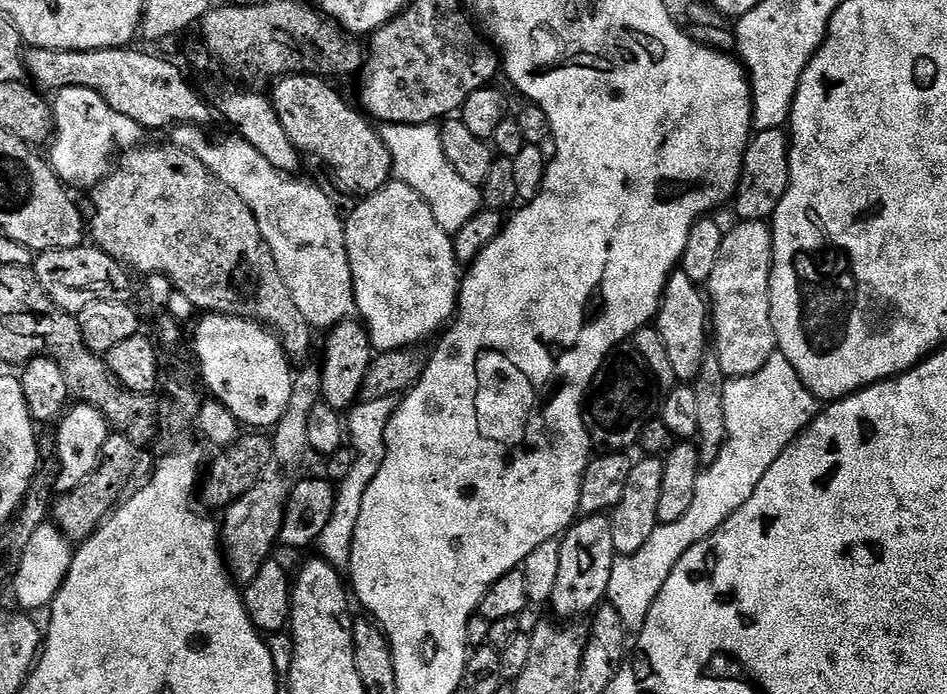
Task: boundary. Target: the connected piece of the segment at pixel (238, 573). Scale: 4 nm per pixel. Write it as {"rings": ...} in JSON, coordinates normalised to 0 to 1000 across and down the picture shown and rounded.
{"rings":[[[322,523],[318,529],[322,530],[309,540],[306,579],[286,624],[287,659],[277,689],[272,689],[268,706],[262,706],[256,718],[242,726],[235,739],[234,790],[239,797],[241,821],[253,844],[268,839],[268,833],[272,833],[272,821],[281,816],[281,810],[290,797],[287,794],[294,790],[304,719],[315,695],[322,690],[321,673],[325,669],[325,657],[331,656],[326,630],[327,591],[339,581],[340,539],[339,526],[329,523]]]}

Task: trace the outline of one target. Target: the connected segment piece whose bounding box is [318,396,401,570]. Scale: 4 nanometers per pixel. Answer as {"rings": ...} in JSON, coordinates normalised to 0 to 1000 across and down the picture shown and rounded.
{"rings":[[[422,571],[386,576],[373,582],[366,595],[365,628],[369,635],[376,634],[372,635],[376,647],[376,669],[358,699],[353,741],[348,741],[348,752],[344,764],[340,764],[336,780],[337,800],[360,821],[371,814],[374,764],[378,758],[378,741],[382,741],[382,718],[391,695],[395,695],[399,677],[403,677],[403,666],[408,660],[408,620],[412,614],[412,602],[422,589],[422,579]]]}

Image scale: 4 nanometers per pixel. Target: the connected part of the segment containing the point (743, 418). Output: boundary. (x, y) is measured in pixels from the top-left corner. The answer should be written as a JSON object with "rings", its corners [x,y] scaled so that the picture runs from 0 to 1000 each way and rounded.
{"rings":[[[823,504],[816,507],[805,533],[770,546],[765,584],[769,633],[765,635],[757,663],[740,679],[729,735],[724,735],[716,752],[694,755],[678,793],[668,801],[652,801],[648,810],[640,865],[653,879],[664,912],[674,914],[679,908],[686,873],[691,873],[695,856],[699,856],[699,844],[703,844],[703,833],[707,833],[712,816],[716,816],[716,804],[720,804],[729,787],[754,769],[758,758],[790,722],[800,695],[805,695],[809,677],[817,671],[819,661],[864,598],[862,572]]]}

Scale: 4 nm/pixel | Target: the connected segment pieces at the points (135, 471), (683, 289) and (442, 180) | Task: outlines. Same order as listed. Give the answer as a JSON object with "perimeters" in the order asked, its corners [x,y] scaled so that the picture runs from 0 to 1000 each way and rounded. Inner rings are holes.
{"perimeters":[[[[126,625],[115,627],[106,650],[103,671],[76,709],[69,709],[58,722],[57,754],[73,778],[88,781],[106,762],[107,755],[127,731],[140,707],[145,695],[151,693],[158,680],[158,663],[152,659],[153,647],[137,631]],[[140,696],[140,697],[139,697]],[[59,744],[59,745],[58,745]]],[[[720,389],[706,398],[691,470],[699,481],[699,493],[703,493],[703,510],[707,522],[712,522],[715,549],[734,549],[743,526],[743,514],[750,507],[750,444],[744,422],[733,406],[729,406],[729,401],[724,401]]],[[[407,179],[400,193],[414,223],[417,258],[432,265],[454,297],[463,326],[475,337],[487,334],[494,320],[509,304],[509,277],[504,267],[492,262],[471,228],[467,216],[464,183],[455,179]]]]}

